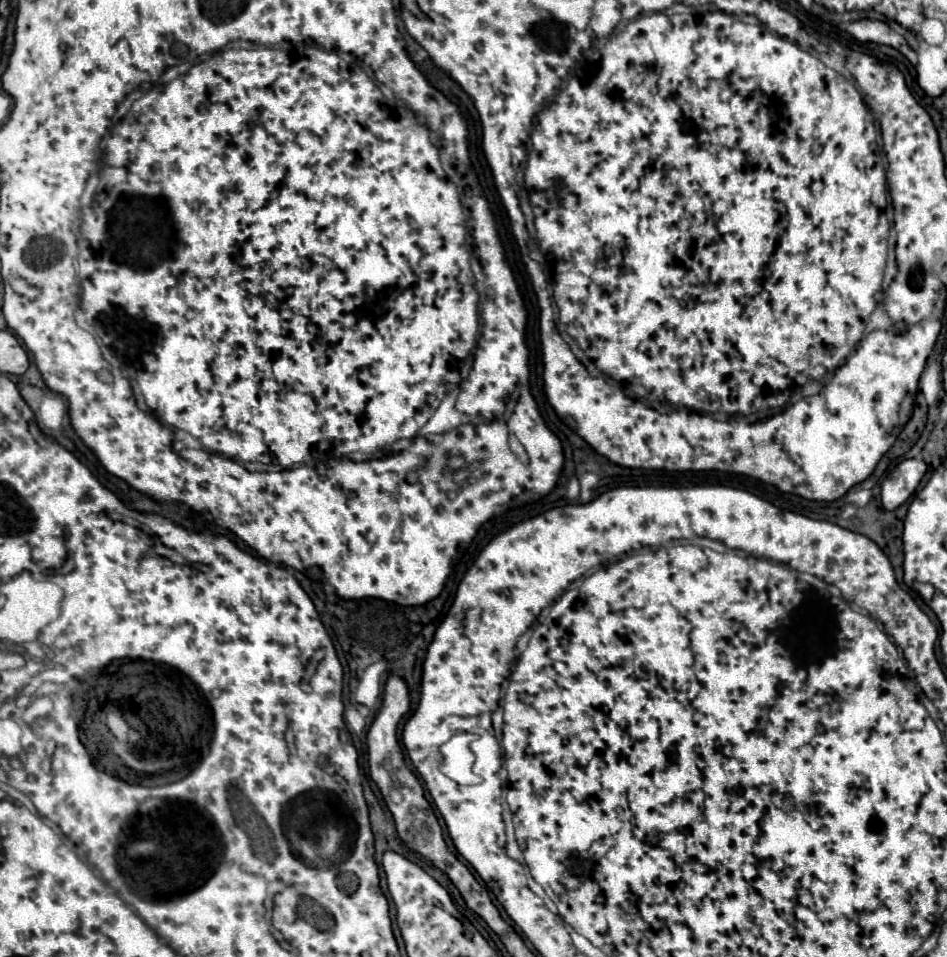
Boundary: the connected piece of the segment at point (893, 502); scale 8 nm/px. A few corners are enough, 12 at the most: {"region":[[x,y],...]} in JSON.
{"region":[[903,460],[883,482],[881,502],[899,508],[927,472],[923,460]]}

